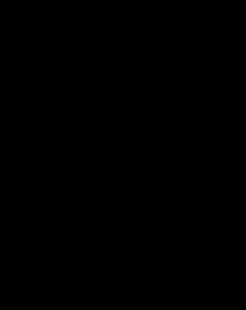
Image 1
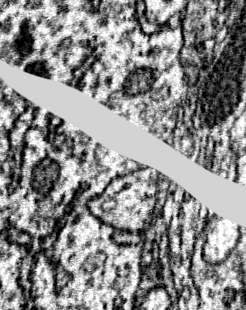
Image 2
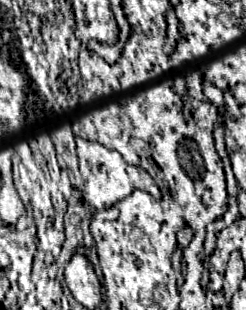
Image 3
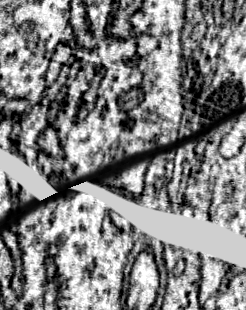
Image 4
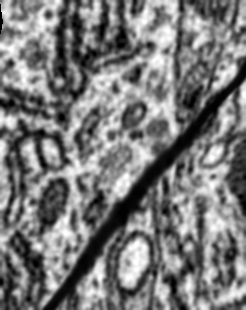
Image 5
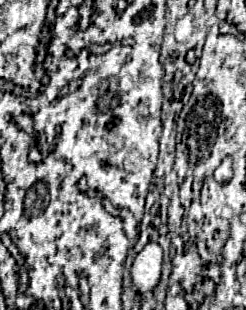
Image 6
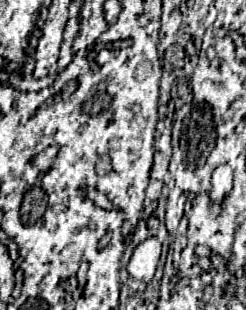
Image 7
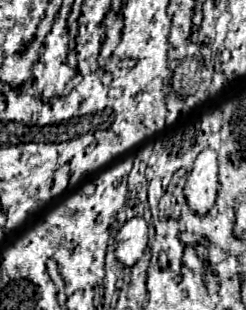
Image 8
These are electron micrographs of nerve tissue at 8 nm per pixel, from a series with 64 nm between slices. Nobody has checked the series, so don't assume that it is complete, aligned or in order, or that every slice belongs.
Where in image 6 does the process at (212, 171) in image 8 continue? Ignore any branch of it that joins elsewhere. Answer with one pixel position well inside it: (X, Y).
(224, 172)

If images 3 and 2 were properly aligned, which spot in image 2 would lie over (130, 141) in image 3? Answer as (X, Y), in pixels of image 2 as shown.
(100, 169)

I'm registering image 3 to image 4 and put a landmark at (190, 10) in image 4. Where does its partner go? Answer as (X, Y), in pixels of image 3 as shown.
(73, 22)

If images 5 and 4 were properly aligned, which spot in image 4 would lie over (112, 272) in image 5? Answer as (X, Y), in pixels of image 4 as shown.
(121, 288)

